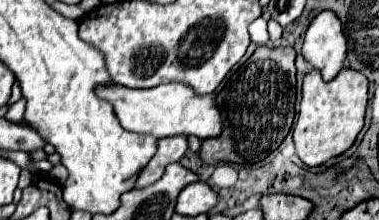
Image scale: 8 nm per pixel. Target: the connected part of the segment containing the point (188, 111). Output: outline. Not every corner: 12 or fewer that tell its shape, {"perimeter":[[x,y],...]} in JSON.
{"perimeter":[[166,83],[96,87],[122,127],[156,139],[218,137],[214,95]]}

